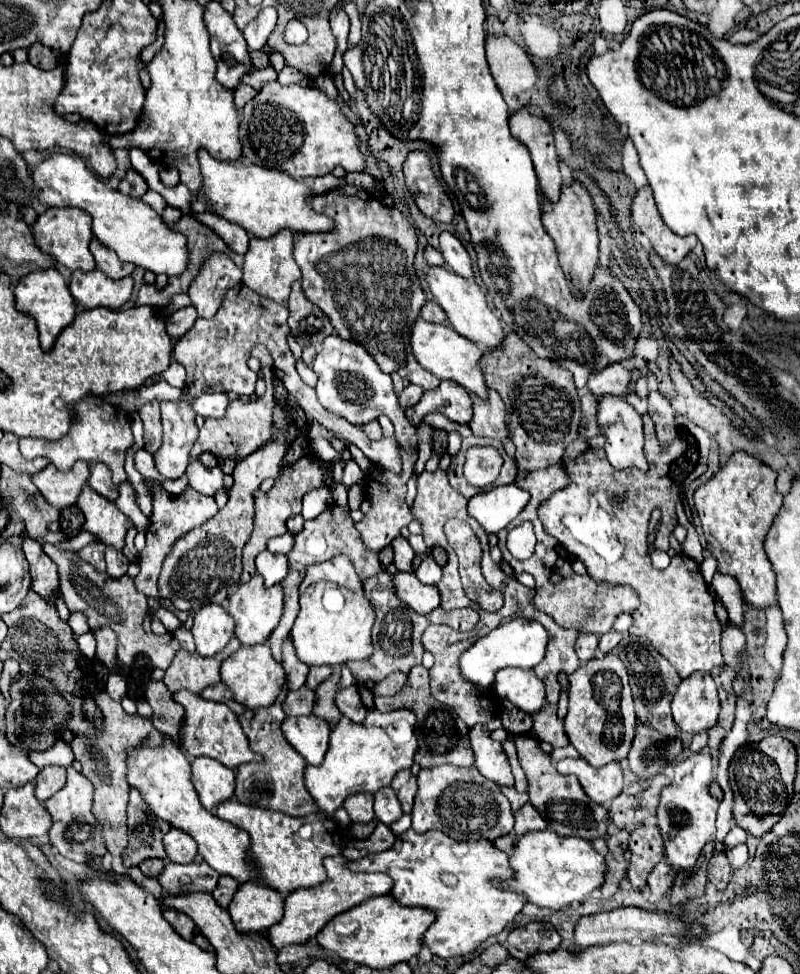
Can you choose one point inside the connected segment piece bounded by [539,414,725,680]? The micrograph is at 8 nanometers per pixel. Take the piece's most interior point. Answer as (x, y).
(602, 517)

